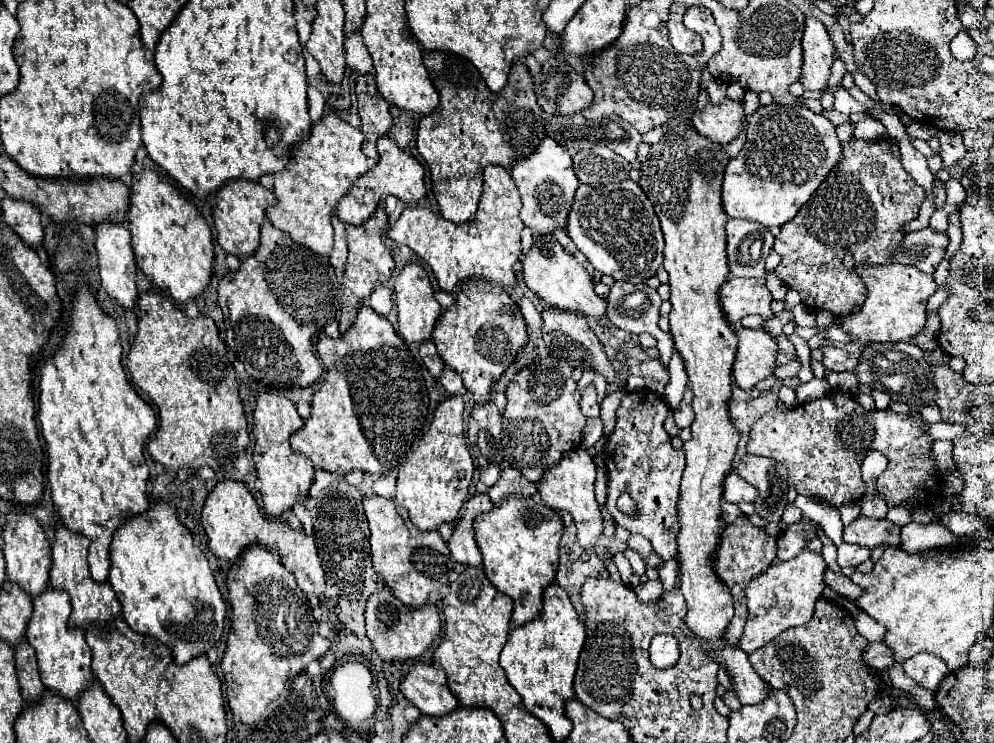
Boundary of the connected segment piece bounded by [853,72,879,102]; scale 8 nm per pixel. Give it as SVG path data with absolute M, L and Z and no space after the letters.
M853 72L853 80L855 80L855 84L857 84L867 96L871 96L875 102L879 102L879 98L877 98L877 94L875 94L875 90L873 90L873 82L871 82L865 74L861 74L861 72Z

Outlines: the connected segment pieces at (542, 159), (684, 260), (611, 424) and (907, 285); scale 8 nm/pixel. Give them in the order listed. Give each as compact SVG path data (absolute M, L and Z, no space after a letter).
M545 138L537 146L535 154L523 158L521 162L515 162L515 166L511 168L511 176L523 202L521 220L533 230L533 234L547 236L555 228L567 228L567 216L571 212L579 180L573 172L571 156L563 150L563 146L559 146L553 138Z
M683 122L673 124L671 132L657 144L651 146L651 156L647 162L641 164L641 188L645 194L649 194L655 212L661 220L661 230L665 236L665 260L663 268L669 272L669 286L671 286L671 336L675 342L675 350L681 354L685 362L685 370L689 376L689 388L693 390L693 412L695 420L691 424L691 440L683 444L683 452L687 456L687 468L681 478L681 494L677 502L677 514L679 514L679 534L677 534L677 560L679 560L679 588L687 602L687 616L685 624L693 634L707 646L707 654L727 670L731 678L733 692L737 694L741 704L757 704L763 702L773 694L771 686L765 684L759 674L755 672L753 664L749 662L749 656L741 650L739 644L731 644L725 638L727 626L733 618L733 598L729 586L721 582L721 578L715 572L715 552L721 544L721 534L725 530L725 520L721 516L721 502L723 502L723 480L731 470L733 456L737 452L739 444L739 430L733 424L731 412L729 412L729 400L731 400L731 368L735 362L735 346L737 346L737 334L727 320L723 308L719 290L729 278L729 260L725 250L725 224L727 214L721 204L721 184L723 174L727 168L729 156L727 152L717 146L715 142L709 142L709 138L701 138L695 128L687 128Z
M623 388L623 390L617 390L613 394L607 394L605 400L601 402L601 420L605 422L605 436L609 436L615 428L615 410L619 408L621 404L621 398L625 398L629 392Z
M887 264L887 266L867 266L859 268L859 274L867 286L867 300L861 312L835 320L845 332L853 336L853 342L899 342L911 340L925 326L927 300L937 292L937 282L933 274L925 274L915 266Z

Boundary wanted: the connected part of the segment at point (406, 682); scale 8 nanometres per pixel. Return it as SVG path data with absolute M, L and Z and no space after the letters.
M411 666L409 674L401 682L401 692L413 706L419 708L421 714L431 718L441 718L459 706L447 686L445 672L435 666Z

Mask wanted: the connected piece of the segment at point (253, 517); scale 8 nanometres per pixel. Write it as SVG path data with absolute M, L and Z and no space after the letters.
M231 480L219 482L205 500L201 522L203 522L207 538L209 538L209 550L219 560L233 564L247 546L257 544L257 546L263 546L263 548L279 554L283 566L295 576L299 588L305 594L321 596L321 592L325 590L325 572L321 568L321 560L319 560L313 538L307 536L303 530L293 530L289 524L269 520L267 516L263 516L255 498L245 488L245 484L231 482Z

